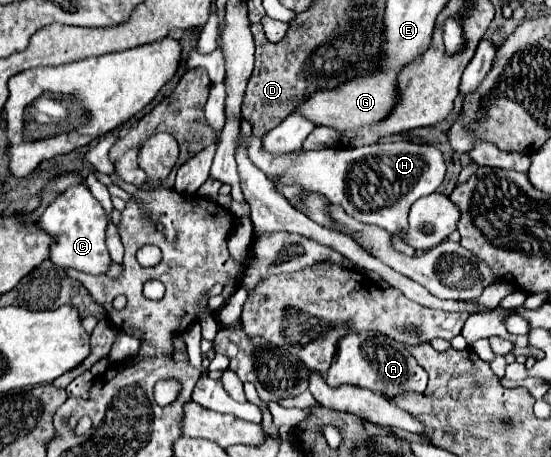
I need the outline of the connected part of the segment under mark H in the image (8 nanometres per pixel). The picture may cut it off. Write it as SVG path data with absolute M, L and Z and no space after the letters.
M376 142L360 148L324 148L314 152L296 152L296 154L268 154L260 150L262 156L252 160L266 176L282 176L284 184L298 182L310 192L324 194L328 202L342 206L360 222L376 224L386 228L390 234L396 234L408 226L410 206L426 196L436 192L446 176L446 162L438 148L414 142Z

